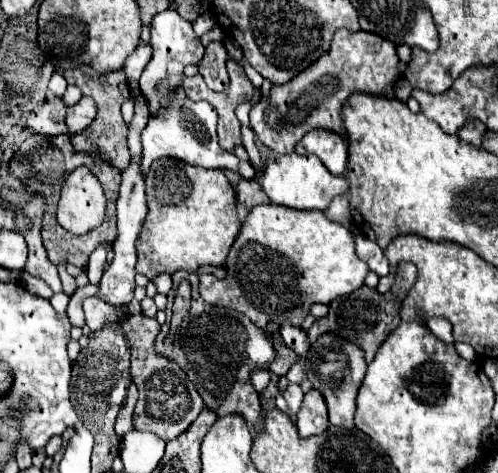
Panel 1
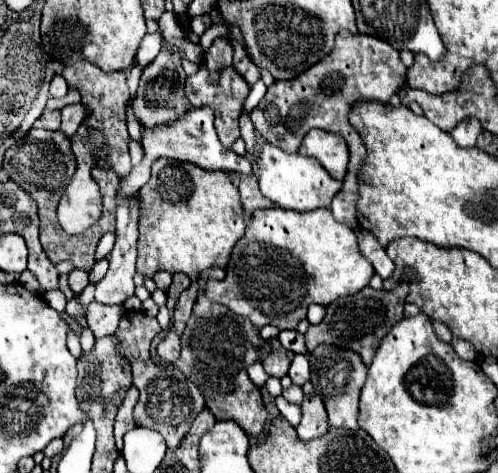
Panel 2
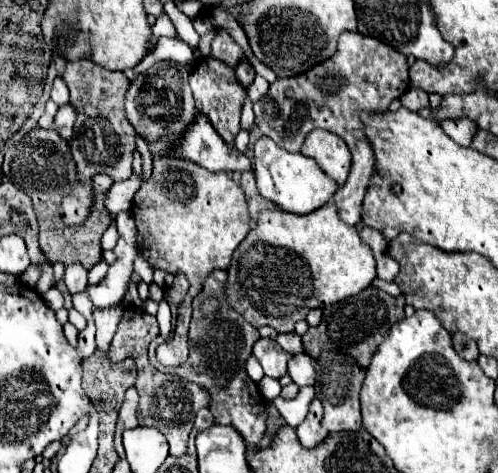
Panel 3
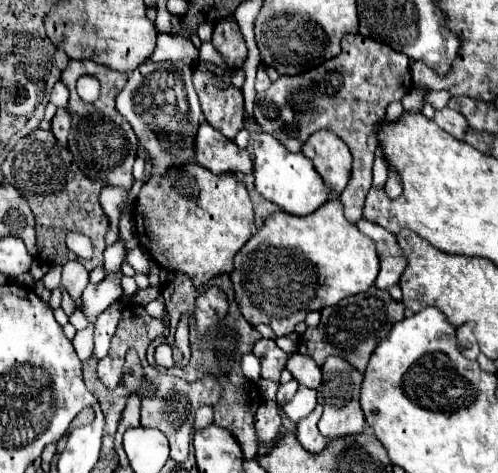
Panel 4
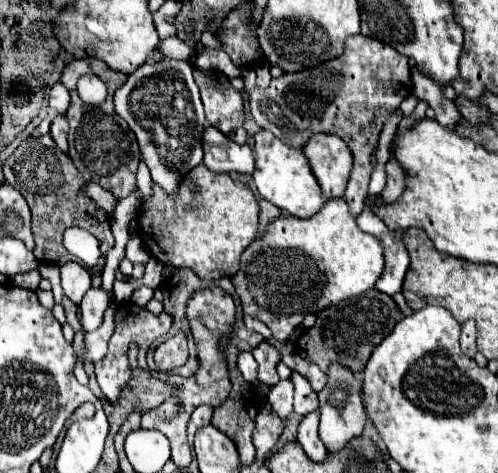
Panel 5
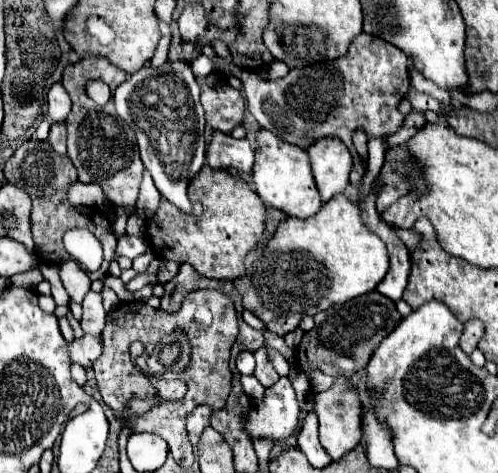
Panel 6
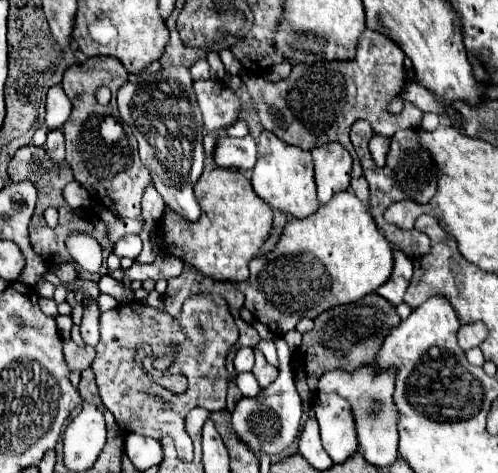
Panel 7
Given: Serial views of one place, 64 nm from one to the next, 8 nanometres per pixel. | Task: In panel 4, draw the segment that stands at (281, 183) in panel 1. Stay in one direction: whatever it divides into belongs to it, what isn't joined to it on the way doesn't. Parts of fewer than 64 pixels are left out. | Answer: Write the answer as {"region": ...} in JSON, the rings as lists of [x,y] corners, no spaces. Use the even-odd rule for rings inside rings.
{"region":[[[266,132],[254,136],[254,178],[256,190],[266,200],[294,216],[308,216],[328,200],[328,190],[318,178],[318,172],[314,170],[312,162],[302,152],[288,152],[284,144],[280,144],[274,136]]]}

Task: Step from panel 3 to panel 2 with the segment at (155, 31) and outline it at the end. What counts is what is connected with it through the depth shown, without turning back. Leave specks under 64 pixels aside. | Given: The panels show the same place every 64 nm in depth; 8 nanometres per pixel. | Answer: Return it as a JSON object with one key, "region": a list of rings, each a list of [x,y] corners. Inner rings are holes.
{"region":[[[158,28],[156,32],[148,34],[144,40],[142,40],[142,46],[140,46],[140,52],[138,52],[138,64],[150,64],[158,52],[162,48],[162,30]]]}

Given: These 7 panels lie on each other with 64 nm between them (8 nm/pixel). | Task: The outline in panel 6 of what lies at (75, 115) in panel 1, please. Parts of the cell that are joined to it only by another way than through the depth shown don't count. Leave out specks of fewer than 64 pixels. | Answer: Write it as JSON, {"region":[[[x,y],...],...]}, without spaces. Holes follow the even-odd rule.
{"region":[[[54,124],[50,128],[48,142],[50,142],[50,146],[54,148],[56,154],[66,156],[66,128],[64,128],[64,124]]]}

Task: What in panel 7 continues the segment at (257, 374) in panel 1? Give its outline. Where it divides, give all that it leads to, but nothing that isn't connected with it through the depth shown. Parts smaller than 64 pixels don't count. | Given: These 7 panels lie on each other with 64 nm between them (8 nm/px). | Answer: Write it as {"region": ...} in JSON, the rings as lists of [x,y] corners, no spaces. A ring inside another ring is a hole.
{"region":[[[240,348],[234,356],[234,368],[236,372],[250,372],[254,364],[254,352],[252,348]]]}

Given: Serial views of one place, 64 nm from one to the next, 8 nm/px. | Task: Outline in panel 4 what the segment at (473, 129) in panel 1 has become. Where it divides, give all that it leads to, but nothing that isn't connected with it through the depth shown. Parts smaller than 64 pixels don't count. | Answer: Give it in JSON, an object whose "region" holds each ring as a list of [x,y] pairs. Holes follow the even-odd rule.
{"region":[[[448,106],[442,108],[442,110],[436,110],[434,120],[436,120],[436,124],[438,124],[442,130],[450,132],[450,134],[456,136],[456,138],[462,138],[462,134],[464,134],[466,128],[468,128],[466,118],[464,118],[460,112],[456,112],[456,110],[448,108]]]}

